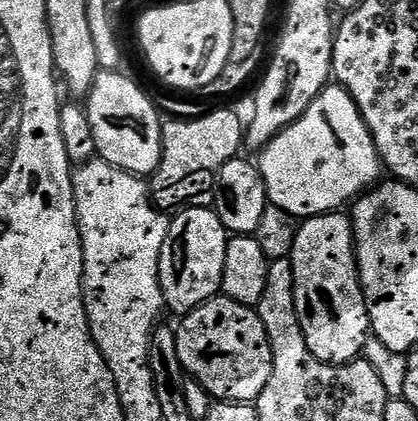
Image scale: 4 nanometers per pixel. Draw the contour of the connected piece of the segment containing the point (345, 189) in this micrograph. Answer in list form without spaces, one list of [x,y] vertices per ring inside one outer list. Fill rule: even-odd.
[[[339,84],[325,86],[303,116],[264,147],[259,153],[258,165],[269,203],[296,220],[317,218],[320,214],[339,211],[344,205],[347,207],[381,181],[382,171],[368,125],[360,115],[356,101]],[[332,118],[348,119],[332,126]],[[331,130],[332,139],[328,139],[324,134]]]

